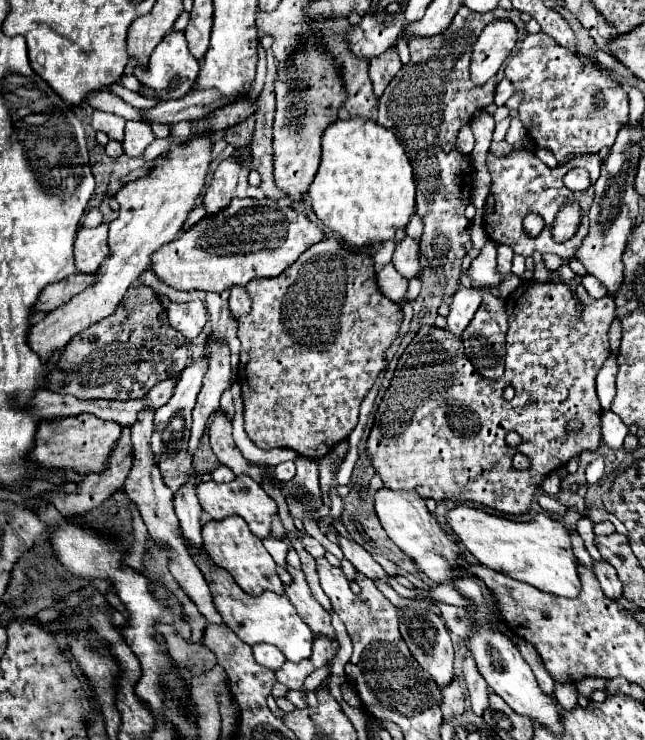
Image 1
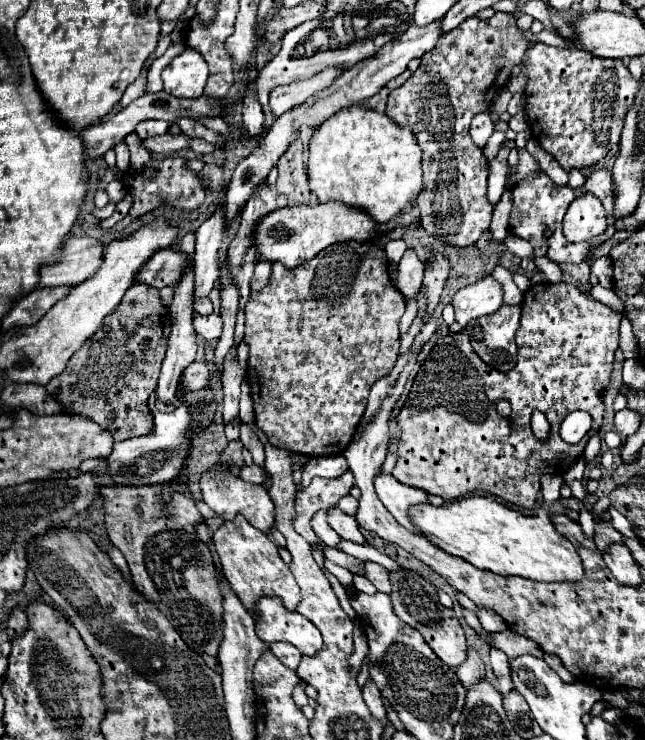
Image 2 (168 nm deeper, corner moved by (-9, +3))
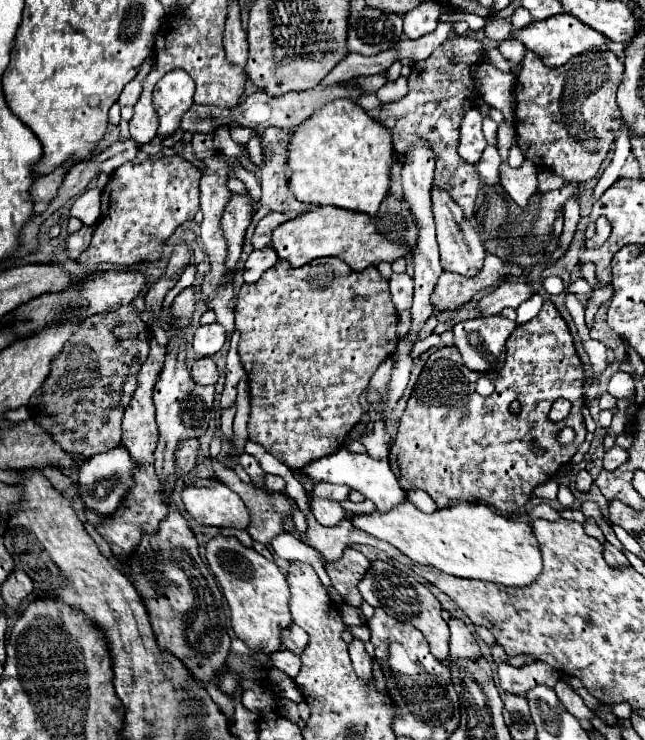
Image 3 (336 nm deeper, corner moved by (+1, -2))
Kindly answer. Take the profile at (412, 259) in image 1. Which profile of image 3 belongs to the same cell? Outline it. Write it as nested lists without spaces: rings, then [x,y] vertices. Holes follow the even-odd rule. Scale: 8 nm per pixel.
[[[393,273],[389,279],[389,287],[391,287],[393,305],[399,311],[409,309],[411,299],[413,299],[413,279],[407,273]]]

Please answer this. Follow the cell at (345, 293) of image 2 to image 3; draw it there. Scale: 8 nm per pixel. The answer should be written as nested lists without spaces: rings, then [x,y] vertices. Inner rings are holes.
[[[329,257],[329,259],[319,259],[327,263],[307,263],[299,269],[289,269],[285,263],[275,263],[271,269],[267,269],[261,279],[253,285],[243,285],[239,295],[237,295],[237,307],[235,307],[235,329],[239,331],[239,357],[243,363],[243,369],[249,377],[249,393],[251,393],[251,415],[249,415],[249,439],[263,445],[267,453],[271,453],[275,459],[285,463],[289,469],[297,471],[303,469],[307,463],[327,457],[335,453],[337,449],[343,447],[349,431],[359,423],[363,407],[359,403],[361,393],[367,389],[375,369],[383,359],[387,359],[393,349],[397,347],[397,335],[395,335],[395,325],[397,325],[397,309],[391,303],[391,293],[387,279],[379,275],[375,265],[369,265],[363,271],[353,271],[345,261],[339,257]]]

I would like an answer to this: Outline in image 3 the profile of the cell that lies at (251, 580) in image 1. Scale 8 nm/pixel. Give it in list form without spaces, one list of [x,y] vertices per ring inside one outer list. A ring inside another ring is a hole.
[[[213,537],[207,545],[207,561],[223,587],[223,595],[231,609],[231,625],[235,635],[253,645],[253,649],[261,649],[265,653],[273,653],[279,649],[281,639],[279,633],[283,627],[291,625],[289,617],[289,585],[285,575],[273,561],[267,561],[253,547],[245,547],[237,537]]]

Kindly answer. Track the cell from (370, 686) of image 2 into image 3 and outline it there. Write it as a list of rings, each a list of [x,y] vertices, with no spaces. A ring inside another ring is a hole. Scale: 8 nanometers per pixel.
[[[353,639],[353,643],[349,645],[349,655],[351,655],[351,661],[353,661],[353,669],[357,673],[357,677],[363,681],[363,683],[371,683],[373,681],[373,675],[371,675],[371,657],[365,653],[365,647],[361,641]]]

